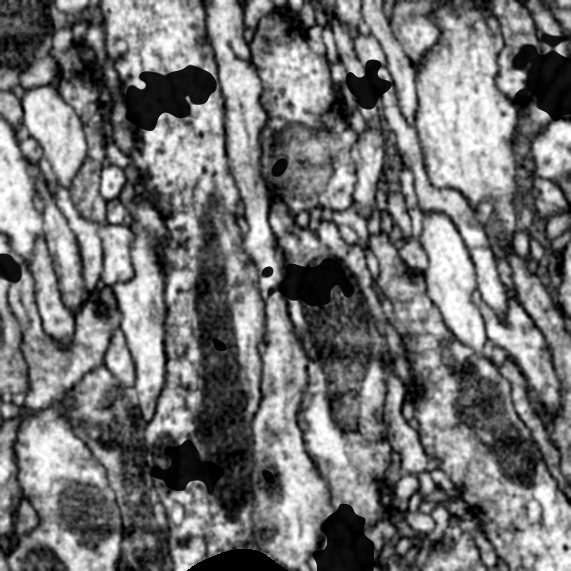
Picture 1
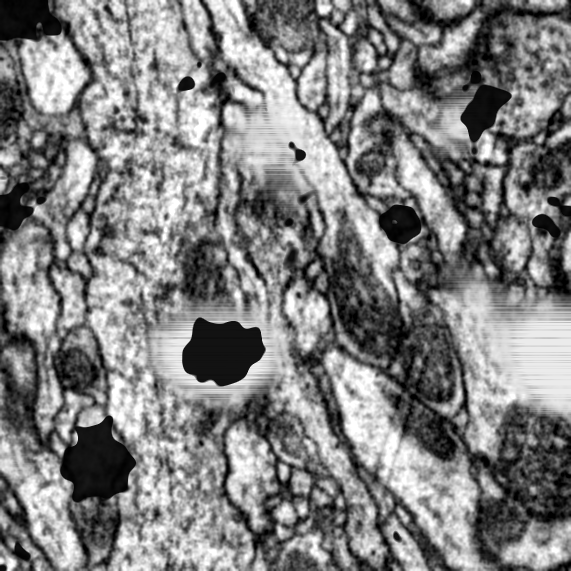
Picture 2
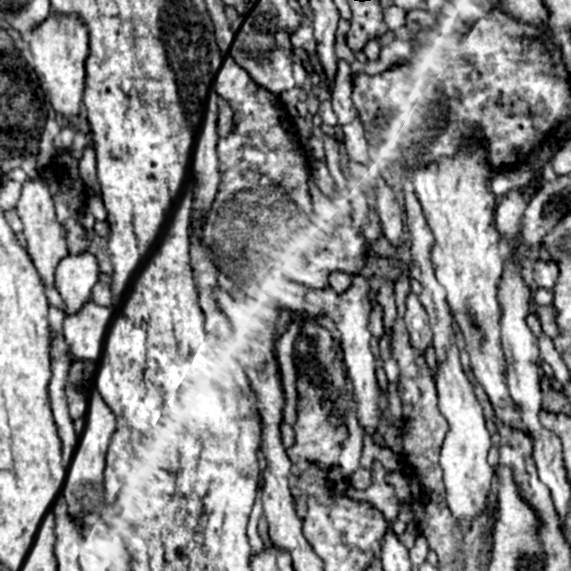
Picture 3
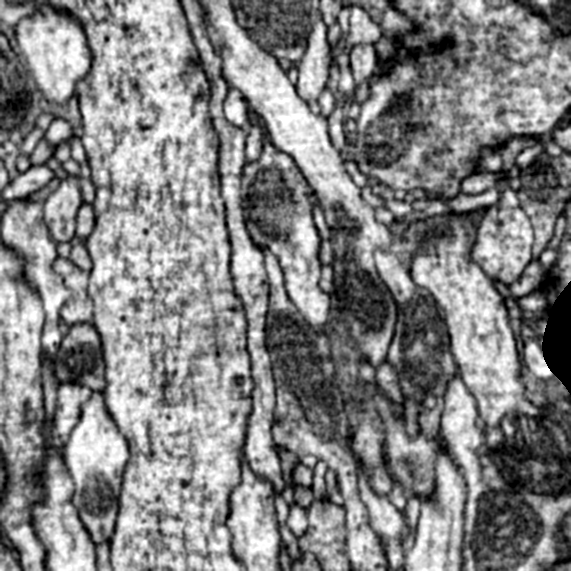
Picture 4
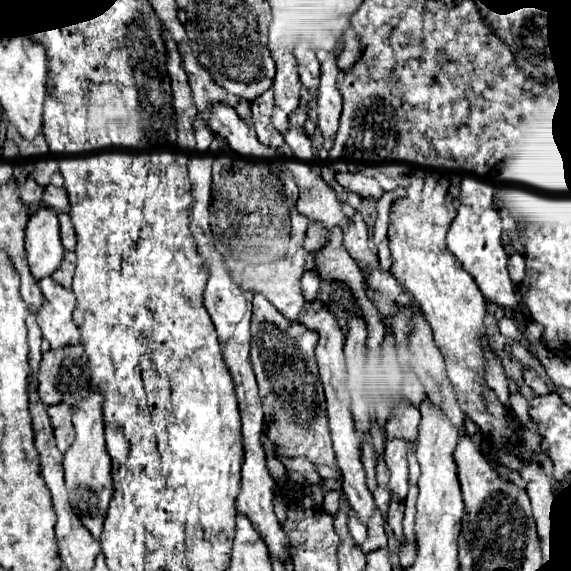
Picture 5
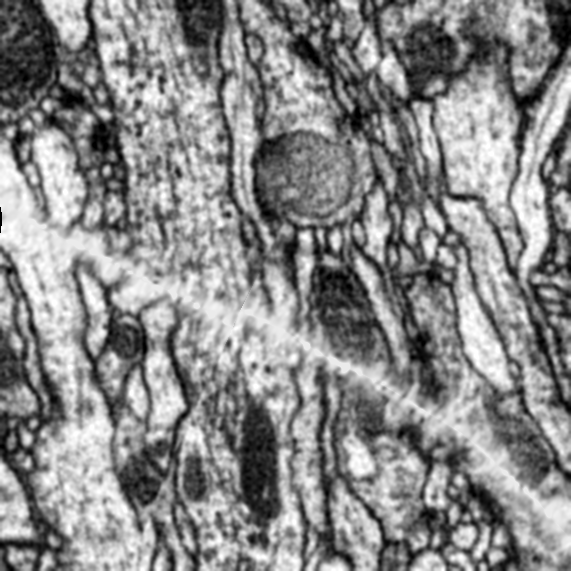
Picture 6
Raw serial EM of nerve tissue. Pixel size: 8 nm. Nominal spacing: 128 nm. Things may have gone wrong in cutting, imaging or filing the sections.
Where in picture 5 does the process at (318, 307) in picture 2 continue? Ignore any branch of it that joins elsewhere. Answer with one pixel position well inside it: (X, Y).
(254, 223)

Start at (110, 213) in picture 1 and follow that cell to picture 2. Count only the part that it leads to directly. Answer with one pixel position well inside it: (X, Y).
(77, 262)

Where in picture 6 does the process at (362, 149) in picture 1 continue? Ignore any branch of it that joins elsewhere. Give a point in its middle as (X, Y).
(376, 217)

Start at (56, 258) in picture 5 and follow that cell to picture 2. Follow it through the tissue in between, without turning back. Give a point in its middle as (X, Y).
(58, 206)

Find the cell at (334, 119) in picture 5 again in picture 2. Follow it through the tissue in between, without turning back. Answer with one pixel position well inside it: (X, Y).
(365, 57)

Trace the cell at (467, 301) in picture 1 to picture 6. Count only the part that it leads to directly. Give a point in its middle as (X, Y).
(482, 346)

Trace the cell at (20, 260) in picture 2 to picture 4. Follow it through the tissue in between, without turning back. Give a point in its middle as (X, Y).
(23, 228)

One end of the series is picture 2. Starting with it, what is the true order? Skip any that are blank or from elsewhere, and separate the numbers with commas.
2, 4, 5, 3, 6, 1

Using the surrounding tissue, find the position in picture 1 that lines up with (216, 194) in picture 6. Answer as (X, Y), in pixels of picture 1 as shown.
(213, 176)

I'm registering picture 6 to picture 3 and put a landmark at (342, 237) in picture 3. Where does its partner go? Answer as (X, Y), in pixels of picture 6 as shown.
(362, 192)

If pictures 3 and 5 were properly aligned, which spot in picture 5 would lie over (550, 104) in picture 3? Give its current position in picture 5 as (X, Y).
(502, 119)

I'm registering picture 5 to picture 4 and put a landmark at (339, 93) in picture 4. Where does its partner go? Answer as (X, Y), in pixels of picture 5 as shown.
(311, 128)

